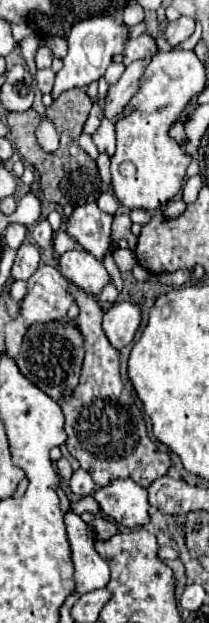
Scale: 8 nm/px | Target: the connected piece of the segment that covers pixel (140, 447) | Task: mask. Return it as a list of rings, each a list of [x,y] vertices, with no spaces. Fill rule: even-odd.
[[[74,290],[72,296],[80,306],[80,320],[76,320],[76,326],[84,336],[86,356],[82,362],[80,384],[76,386],[72,400],[60,402],[66,416],[66,448],[80,466],[90,472],[98,486],[108,486],[108,482],[118,478],[132,478],[142,488],[148,488],[154,480],[166,476],[170,468],[170,454],[156,452],[158,446],[148,438],[146,422],[142,420],[144,416],[134,404],[134,396],[122,384],[120,354],[108,342],[100,326],[102,308],[82,290]]]

